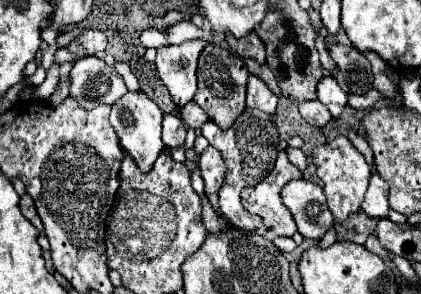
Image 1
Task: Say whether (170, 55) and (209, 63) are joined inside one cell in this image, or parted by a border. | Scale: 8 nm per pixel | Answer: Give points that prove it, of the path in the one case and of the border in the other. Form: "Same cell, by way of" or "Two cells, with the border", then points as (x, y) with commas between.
Two cells, with the border (193, 101), (193, 97), (197, 92), (197, 65), (200, 54), (207, 46), (207, 43)

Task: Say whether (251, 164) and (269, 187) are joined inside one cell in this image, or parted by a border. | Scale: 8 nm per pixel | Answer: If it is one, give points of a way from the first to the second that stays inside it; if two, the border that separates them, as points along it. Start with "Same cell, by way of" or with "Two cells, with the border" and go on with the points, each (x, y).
Two cells, with the border (257, 233), (263, 226), (263, 218), (250, 214), (244, 208), (241, 200), (241, 191), (246, 186), (259, 184), (270, 174), (274, 169), (279, 151)

